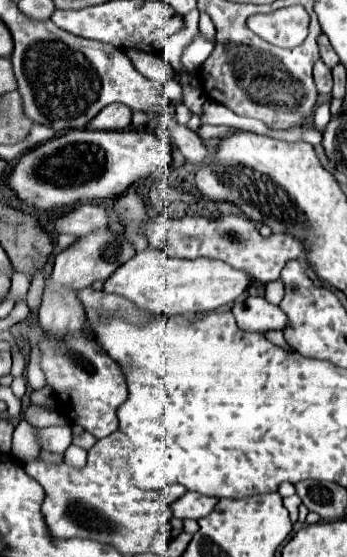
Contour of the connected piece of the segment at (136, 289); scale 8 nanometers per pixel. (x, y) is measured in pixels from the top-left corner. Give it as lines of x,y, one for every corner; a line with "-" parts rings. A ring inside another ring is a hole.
145,249
121,265
107,281
107,293
117,293
137,307
163,317
187,315
187,313
209,313
225,307
239,299
247,289
259,287
261,281
251,277
245,269
235,269
223,261
197,257
197,259
177,259
169,257
159,249

